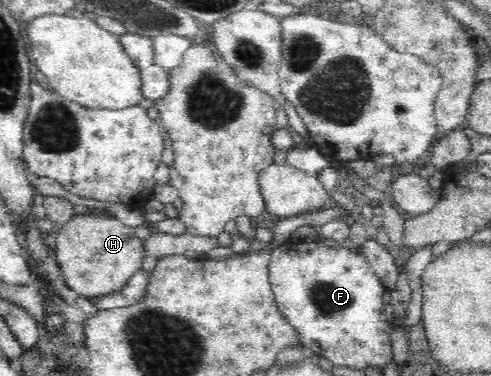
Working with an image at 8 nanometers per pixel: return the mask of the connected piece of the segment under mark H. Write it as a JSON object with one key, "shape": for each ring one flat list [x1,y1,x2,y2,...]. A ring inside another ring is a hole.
{"shape":[[75,215,54,237,56,260,65,284,79,296,100,297,118,292,142,268,144,240,136,236,134,228,112,216]]}

